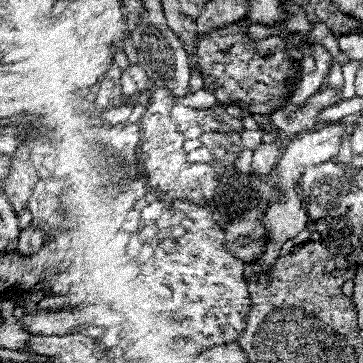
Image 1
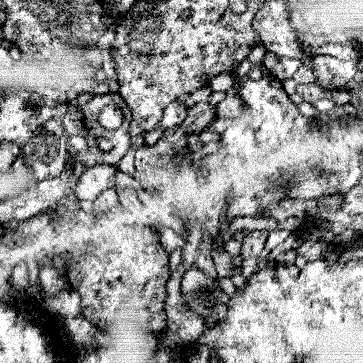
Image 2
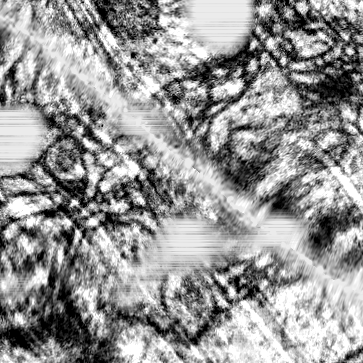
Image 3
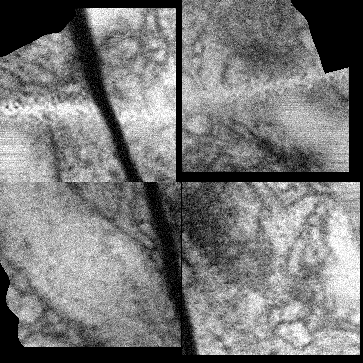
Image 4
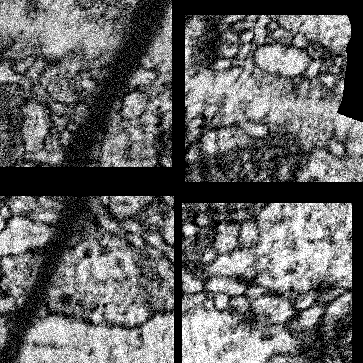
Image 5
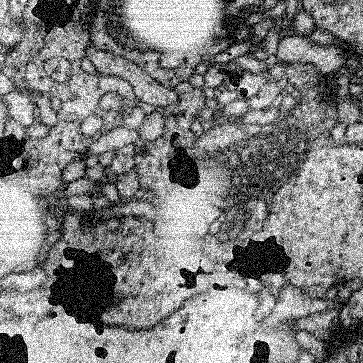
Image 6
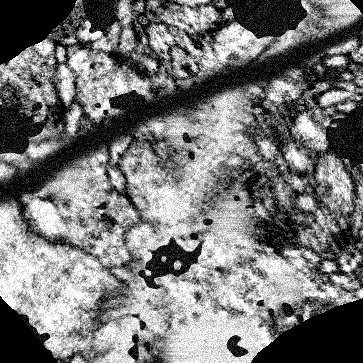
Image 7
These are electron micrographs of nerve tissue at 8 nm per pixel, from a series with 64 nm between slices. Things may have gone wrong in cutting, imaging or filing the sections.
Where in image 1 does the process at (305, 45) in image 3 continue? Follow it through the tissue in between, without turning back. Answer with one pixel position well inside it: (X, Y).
(10, 334)

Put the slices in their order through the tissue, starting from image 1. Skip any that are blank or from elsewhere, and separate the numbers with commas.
1, 2, 3, 4, 5, 6, 7

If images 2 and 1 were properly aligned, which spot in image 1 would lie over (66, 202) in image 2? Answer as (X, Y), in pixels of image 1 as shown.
(292, 139)

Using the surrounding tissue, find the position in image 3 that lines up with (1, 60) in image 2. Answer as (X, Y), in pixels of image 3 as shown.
(33, 64)

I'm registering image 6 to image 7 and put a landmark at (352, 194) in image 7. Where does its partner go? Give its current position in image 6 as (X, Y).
(317, 66)

